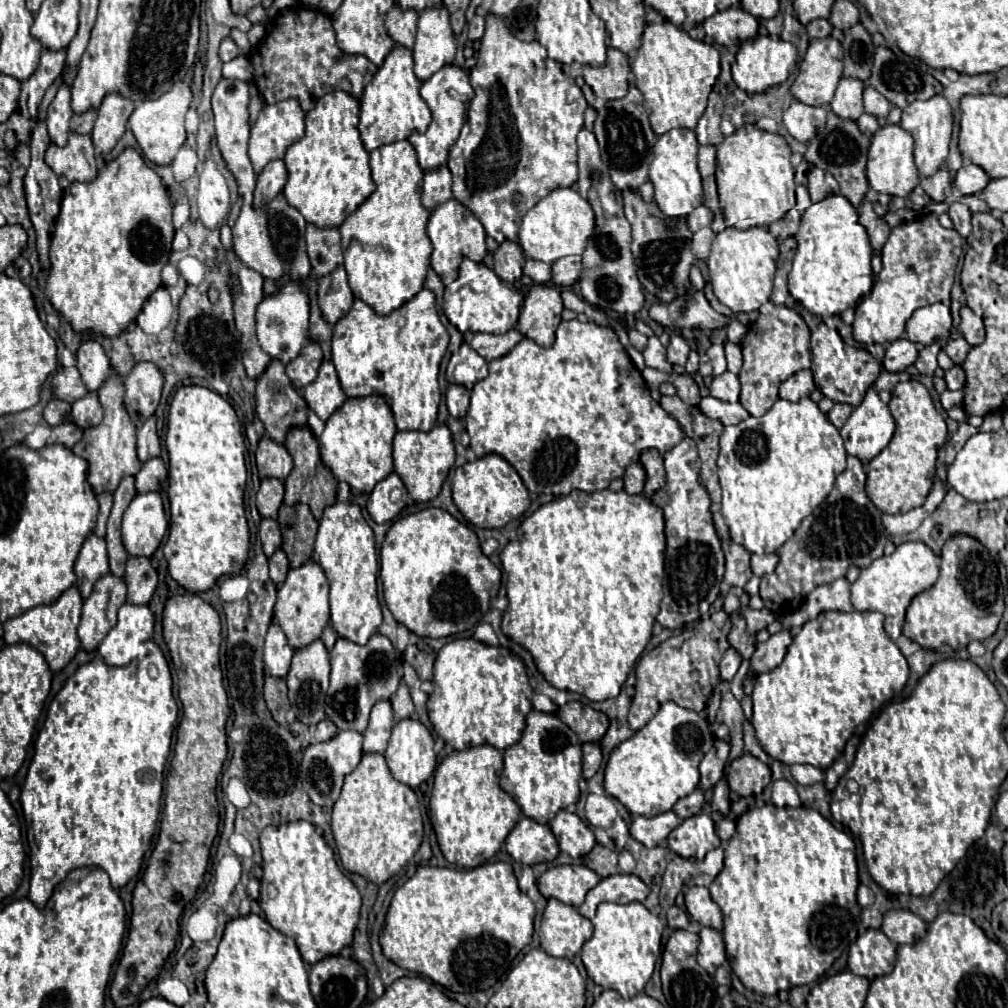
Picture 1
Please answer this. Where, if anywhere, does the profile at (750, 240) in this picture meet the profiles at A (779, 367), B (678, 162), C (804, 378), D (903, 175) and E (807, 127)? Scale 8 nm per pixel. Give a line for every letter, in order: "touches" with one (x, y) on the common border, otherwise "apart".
A: touches (763, 305)
B: apart
C: apart
D: apart
E: apart

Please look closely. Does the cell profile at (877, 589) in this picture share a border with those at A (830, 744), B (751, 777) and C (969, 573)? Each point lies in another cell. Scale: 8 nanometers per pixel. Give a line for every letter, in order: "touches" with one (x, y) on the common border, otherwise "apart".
A: touches (883, 621)
B: apart
C: touches (919, 594)

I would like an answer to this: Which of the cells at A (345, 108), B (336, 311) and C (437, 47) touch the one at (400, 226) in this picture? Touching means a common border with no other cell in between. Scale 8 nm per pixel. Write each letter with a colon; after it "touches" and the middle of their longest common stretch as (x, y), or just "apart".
A: touches (368, 196)
B: touches (348, 282)
C: apart

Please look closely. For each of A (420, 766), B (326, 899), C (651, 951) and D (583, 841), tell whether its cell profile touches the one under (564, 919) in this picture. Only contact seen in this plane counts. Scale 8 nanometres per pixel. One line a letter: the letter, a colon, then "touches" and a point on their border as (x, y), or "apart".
A: apart
B: apart
C: touches (588, 938)
D: apart

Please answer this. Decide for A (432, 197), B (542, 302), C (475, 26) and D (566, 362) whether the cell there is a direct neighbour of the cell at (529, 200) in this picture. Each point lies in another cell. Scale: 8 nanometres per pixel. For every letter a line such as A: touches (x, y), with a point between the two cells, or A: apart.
A: touches (452, 180)
B: apart
C: touches (484, 28)
D: apart

